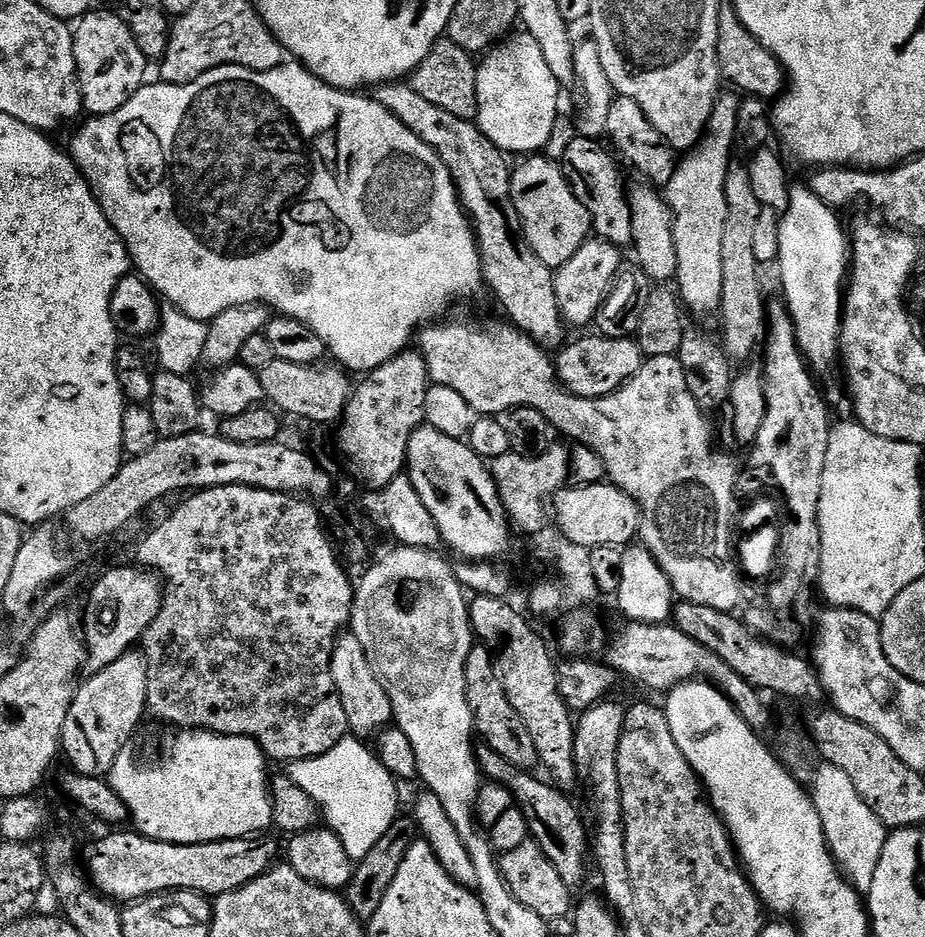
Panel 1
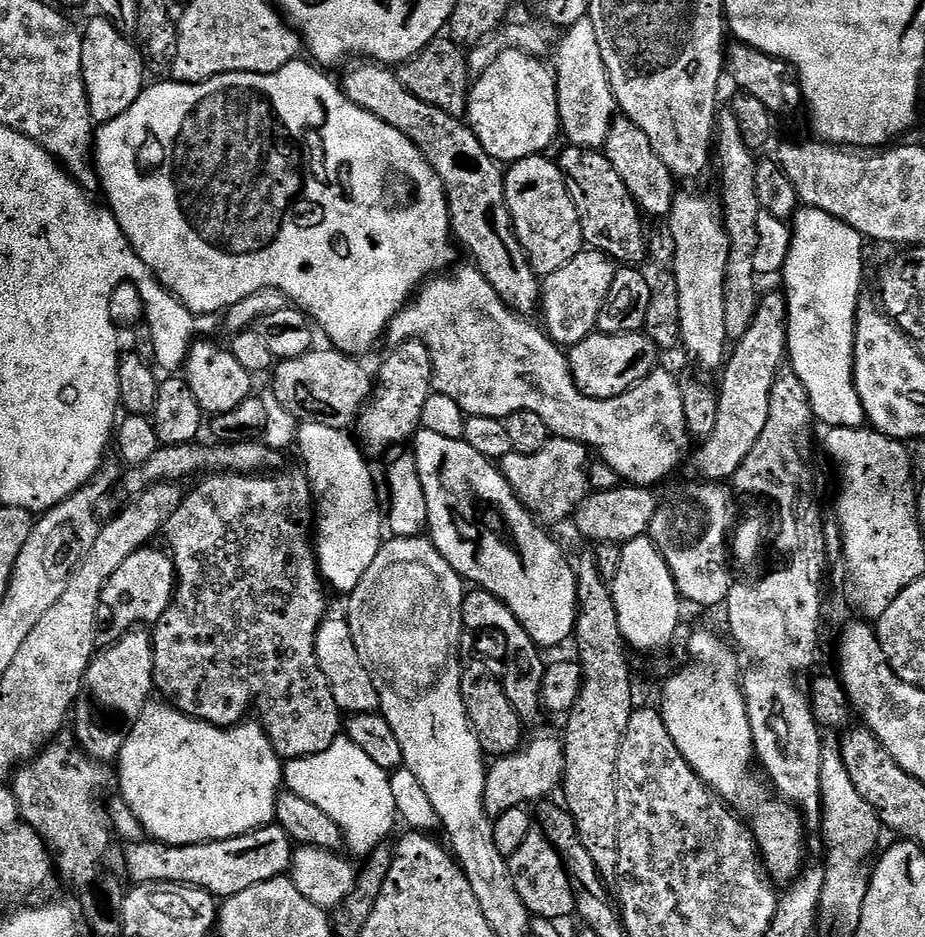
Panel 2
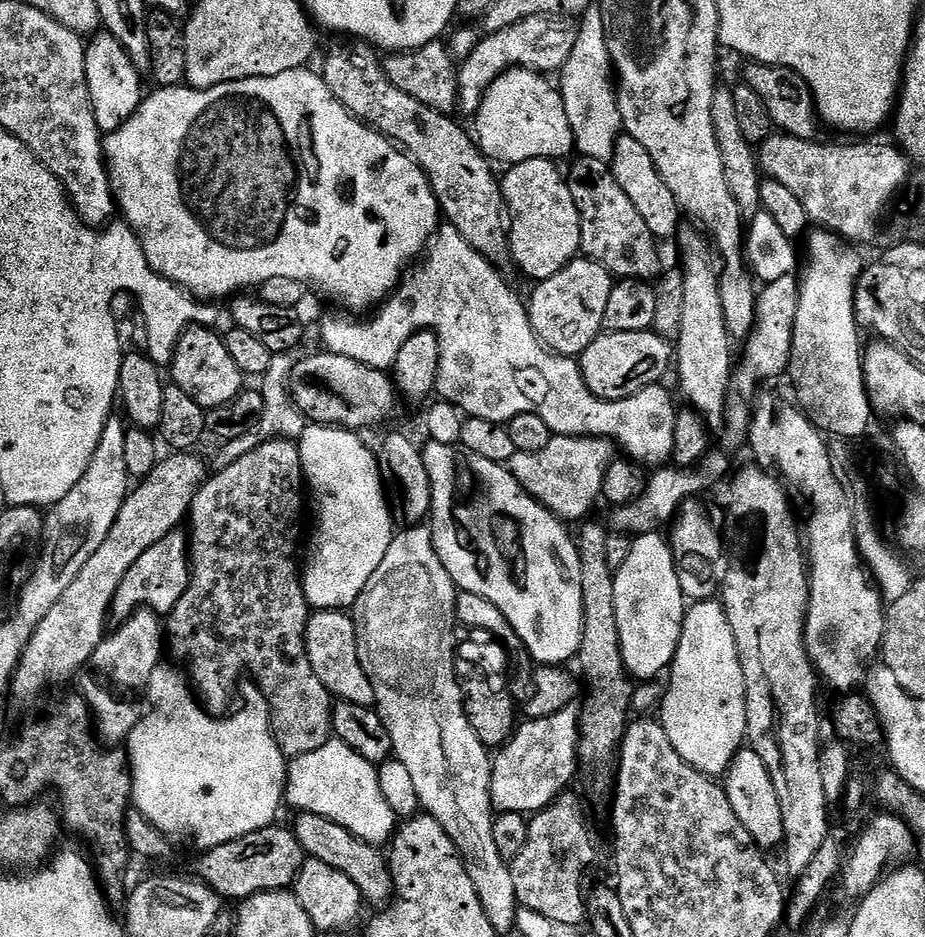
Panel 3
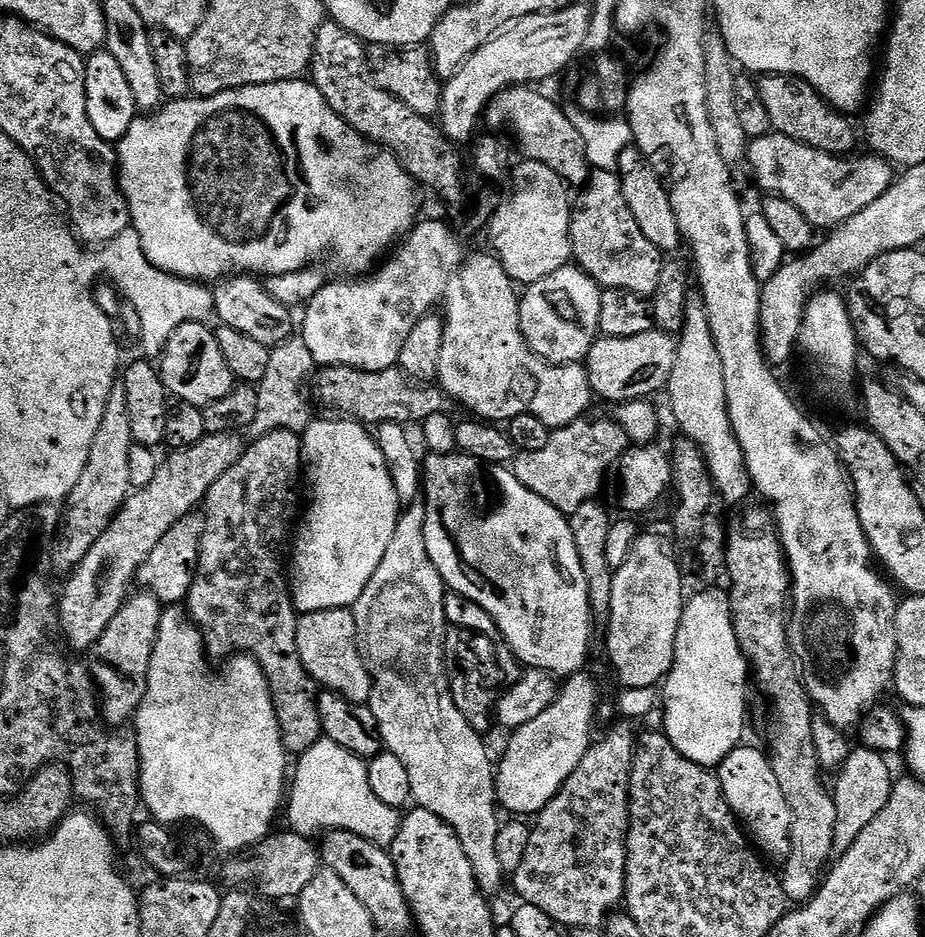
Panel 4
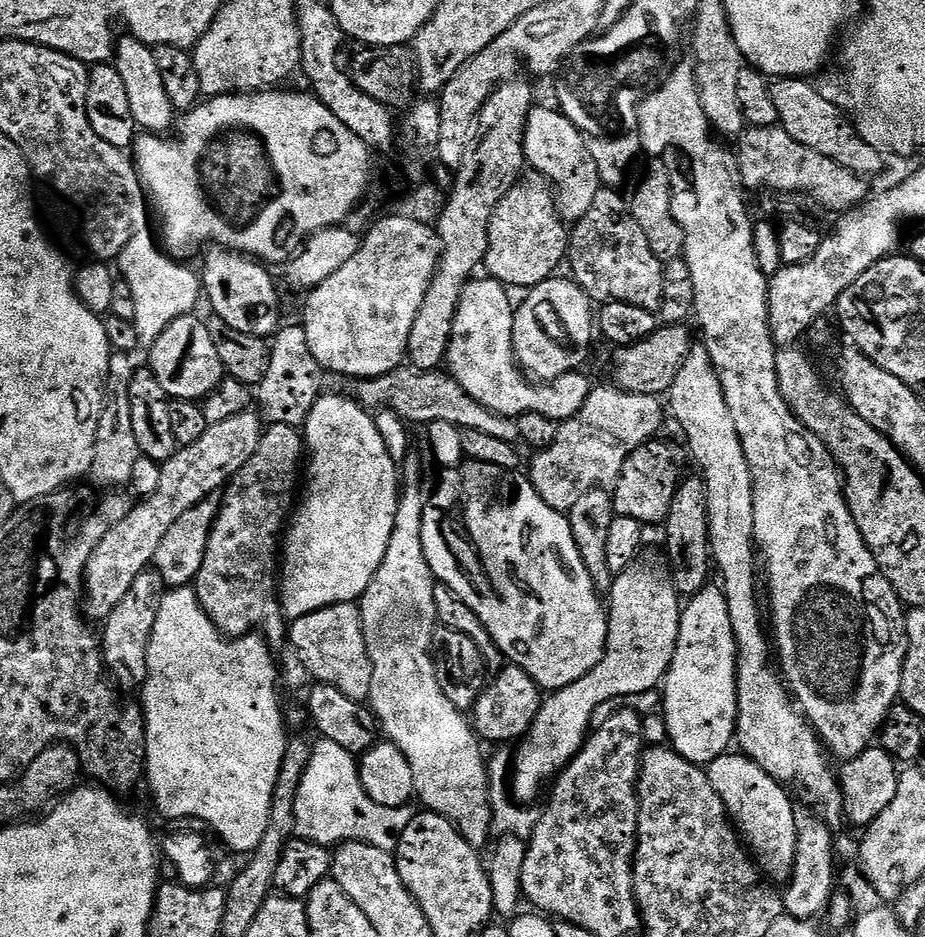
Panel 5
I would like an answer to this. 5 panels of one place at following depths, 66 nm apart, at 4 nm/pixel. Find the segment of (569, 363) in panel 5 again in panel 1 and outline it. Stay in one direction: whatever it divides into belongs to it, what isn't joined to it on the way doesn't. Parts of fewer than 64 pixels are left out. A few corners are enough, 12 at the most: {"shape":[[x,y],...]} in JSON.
{"shape":[[589,238],[555,269],[565,325],[591,325],[622,267]]}

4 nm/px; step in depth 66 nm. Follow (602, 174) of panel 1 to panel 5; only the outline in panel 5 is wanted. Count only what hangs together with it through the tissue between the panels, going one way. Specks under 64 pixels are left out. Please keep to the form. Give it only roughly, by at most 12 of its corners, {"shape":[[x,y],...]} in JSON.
{"shape":[[629,201],[575,221],[571,279],[597,305],[659,313],[665,261]]}

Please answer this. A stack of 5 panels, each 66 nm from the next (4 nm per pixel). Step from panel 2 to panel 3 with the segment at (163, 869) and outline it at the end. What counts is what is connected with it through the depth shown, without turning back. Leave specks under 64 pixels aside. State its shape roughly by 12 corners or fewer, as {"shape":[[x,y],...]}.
{"shape":[[291,827],[209,848],[195,875],[225,901],[291,889],[305,854]]}

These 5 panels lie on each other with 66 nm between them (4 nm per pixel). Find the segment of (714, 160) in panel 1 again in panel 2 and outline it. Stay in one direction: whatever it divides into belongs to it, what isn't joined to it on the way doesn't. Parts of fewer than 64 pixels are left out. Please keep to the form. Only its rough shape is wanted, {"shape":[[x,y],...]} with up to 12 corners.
{"shape":[[681,191],[666,217],[680,343],[723,369],[730,238],[715,199]]}

